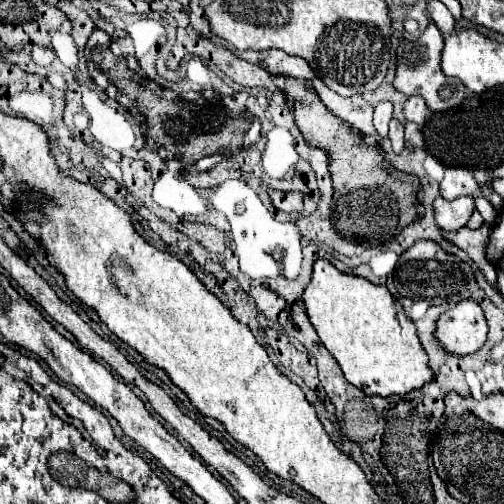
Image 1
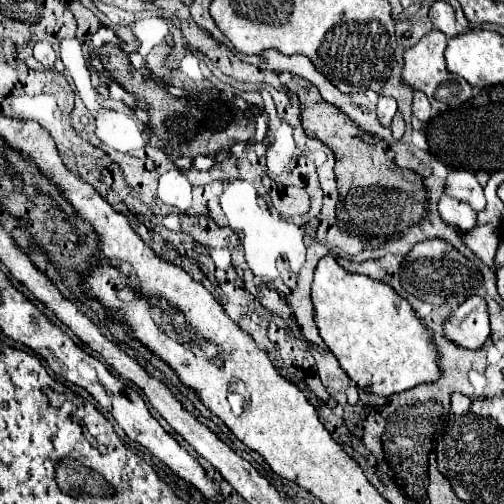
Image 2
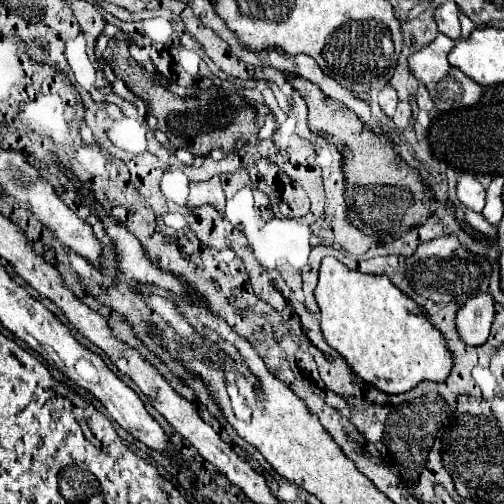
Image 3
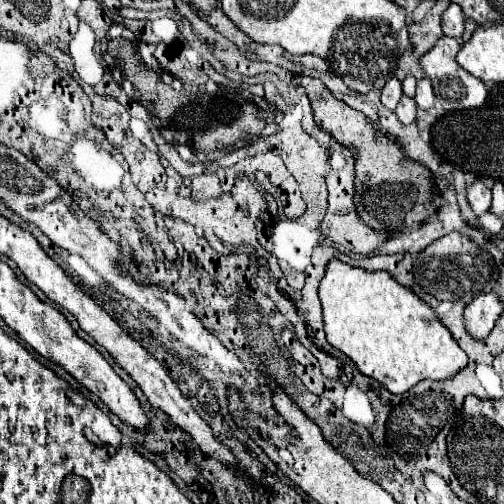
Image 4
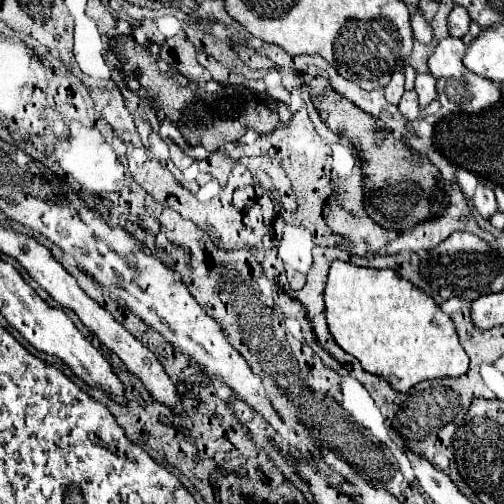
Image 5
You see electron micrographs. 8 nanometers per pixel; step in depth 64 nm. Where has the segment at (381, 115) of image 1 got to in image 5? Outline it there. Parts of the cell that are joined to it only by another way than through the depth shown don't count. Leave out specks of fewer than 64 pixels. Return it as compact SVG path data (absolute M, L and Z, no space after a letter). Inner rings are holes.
M394 72L390 84L384 88L384 96L386 96L386 100L390 104L396 106L400 102L402 94L404 94L404 74L402 72Z

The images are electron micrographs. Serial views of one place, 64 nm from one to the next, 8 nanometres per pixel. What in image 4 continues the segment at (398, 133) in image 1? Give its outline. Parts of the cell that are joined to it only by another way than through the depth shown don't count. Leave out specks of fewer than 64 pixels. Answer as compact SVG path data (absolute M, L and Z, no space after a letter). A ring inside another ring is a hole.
M402 96L396 110L394 110L394 114L398 116L400 124L404 124L404 126L412 124L414 118L416 118L416 102L412 98L408 98L408 96Z

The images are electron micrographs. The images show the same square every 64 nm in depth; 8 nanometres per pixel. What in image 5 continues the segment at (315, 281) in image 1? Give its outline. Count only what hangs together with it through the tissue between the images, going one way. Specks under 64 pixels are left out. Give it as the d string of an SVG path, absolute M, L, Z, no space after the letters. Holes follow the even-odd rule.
M336 260L330 266L324 304L328 330L334 342L344 352L352 354L366 372L384 376L398 392L408 392L422 380L462 376L468 370L468 354L464 352L456 330L452 328L452 320L448 320L448 314L440 312L440 306L430 296L412 286L408 280L400 278L394 270L362 268Z

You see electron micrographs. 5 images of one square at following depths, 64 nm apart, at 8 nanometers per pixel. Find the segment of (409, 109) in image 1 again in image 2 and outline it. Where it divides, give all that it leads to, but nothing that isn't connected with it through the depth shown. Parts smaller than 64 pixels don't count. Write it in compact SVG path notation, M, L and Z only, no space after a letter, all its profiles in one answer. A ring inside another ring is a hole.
M414 92L412 116L418 118L420 122L426 122L430 118L430 104L428 104L428 98L422 92Z

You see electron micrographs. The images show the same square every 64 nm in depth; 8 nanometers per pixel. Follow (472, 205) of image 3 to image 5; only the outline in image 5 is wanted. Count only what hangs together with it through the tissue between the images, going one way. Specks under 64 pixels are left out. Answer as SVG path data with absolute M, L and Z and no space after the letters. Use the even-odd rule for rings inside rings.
M480 184L480 186L476 188L474 196L472 196L472 204L474 204L474 208L480 212L482 218L492 216L492 214L496 212L496 198L494 198L492 188Z

